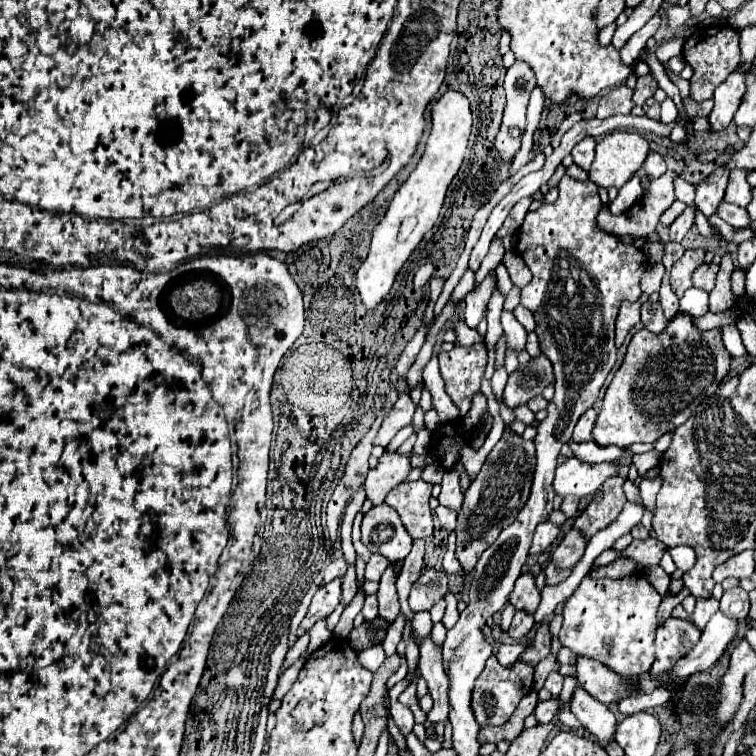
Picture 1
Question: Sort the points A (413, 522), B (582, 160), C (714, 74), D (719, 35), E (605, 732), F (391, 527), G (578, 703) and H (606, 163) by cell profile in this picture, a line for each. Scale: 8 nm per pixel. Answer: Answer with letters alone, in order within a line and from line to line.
A
B
C D
E G
F
H

